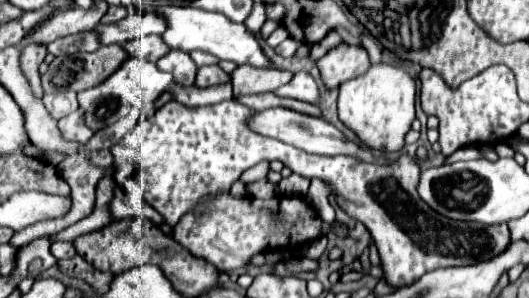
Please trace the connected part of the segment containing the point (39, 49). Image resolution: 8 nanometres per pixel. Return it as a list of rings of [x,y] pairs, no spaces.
[[[28,46],[28,50],[20,52],[20,70],[30,82],[30,88],[36,98],[42,98],[42,86],[40,86],[40,74],[38,66],[42,64],[46,56],[46,46]]]

